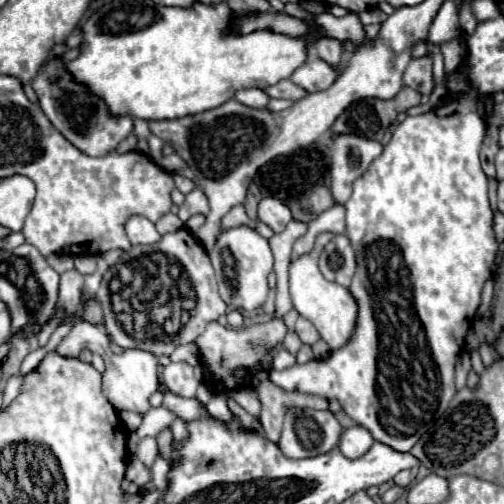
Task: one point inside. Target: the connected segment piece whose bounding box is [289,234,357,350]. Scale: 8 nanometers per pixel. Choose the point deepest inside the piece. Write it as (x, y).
(330, 308)

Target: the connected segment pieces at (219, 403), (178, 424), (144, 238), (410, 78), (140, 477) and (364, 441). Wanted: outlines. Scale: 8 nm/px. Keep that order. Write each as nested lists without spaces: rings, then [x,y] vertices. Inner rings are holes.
[[[213,396],[209,402],[207,402],[207,408],[209,412],[213,412],[213,416],[217,416],[219,420],[229,420],[231,418],[231,410],[227,408],[227,402],[219,396]]]
[[[177,418],[177,420],[171,424],[171,430],[173,430],[173,440],[175,440],[175,442],[187,440],[187,424],[185,424],[185,420]]]
[[[131,216],[125,230],[131,244],[155,244],[161,240],[161,234],[157,232],[155,224],[143,216]]]
[[[425,54],[423,58],[411,58],[411,62],[403,74],[403,84],[417,90],[419,94],[431,94],[433,92],[431,62],[433,62],[433,58],[429,54]]]
[[[129,458],[129,464],[127,464],[127,472],[125,472],[125,476],[127,476],[127,480],[135,482],[139,488],[141,488],[143,484],[147,484],[147,482],[153,478],[151,470],[149,470],[143,462],[139,462],[137,458]]]
[[[353,426],[353,428],[349,428],[349,430],[345,430],[345,432],[341,434],[339,450],[341,450],[343,456],[355,460],[355,458],[363,456],[363,454],[371,448],[373,442],[375,442],[375,440],[373,440],[373,436],[369,434],[369,430],[365,430],[365,428],[361,428],[361,426]]]

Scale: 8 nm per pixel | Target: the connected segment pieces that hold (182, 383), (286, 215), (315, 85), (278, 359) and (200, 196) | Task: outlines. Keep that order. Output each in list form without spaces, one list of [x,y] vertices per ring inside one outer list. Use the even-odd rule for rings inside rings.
[[[171,362],[163,368],[163,382],[173,392],[191,392],[197,388],[197,378],[193,374],[193,366],[187,362]]]
[[[261,198],[257,206],[257,218],[273,232],[281,232],[291,222],[291,210],[277,198]]]
[[[309,56],[307,62],[291,74],[291,82],[305,88],[307,92],[319,92],[319,90],[327,90],[337,80],[339,74],[341,74],[339,70],[331,68],[321,58]]]
[[[281,350],[281,352],[275,356],[275,360],[273,360],[273,366],[275,366],[277,370],[291,368],[293,364],[295,364],[295,356],[293,356],[293,354],[289,354],[287,350]]]
[[[195,188],[193,192],[189,192],[185,196],[185,202],[179,206],[179,218],[185,222],[189,216],[193,214],[207,214],[209,212],[209,204],[207,204],[207,196]]]

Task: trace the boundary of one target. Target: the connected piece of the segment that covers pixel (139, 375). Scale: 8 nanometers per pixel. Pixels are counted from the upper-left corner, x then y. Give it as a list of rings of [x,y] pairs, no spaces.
[[[103,340],[95,342],[91,350],[99,352],[105,358],[105,364],[107,364],[107,370],[103,372],[103,394],[105,394],[105,398],[119,412],[129,410],[129,412],[137,412],[141,416],[147,414],[149,408],[151,408],[149,406],[149,396],[159,386],[159,372],[157,372],[159,360],[151,352],[143,352],[143,350],[125,350],[123,354],[113,354],[109,350],[109,346],[103,346]]]

